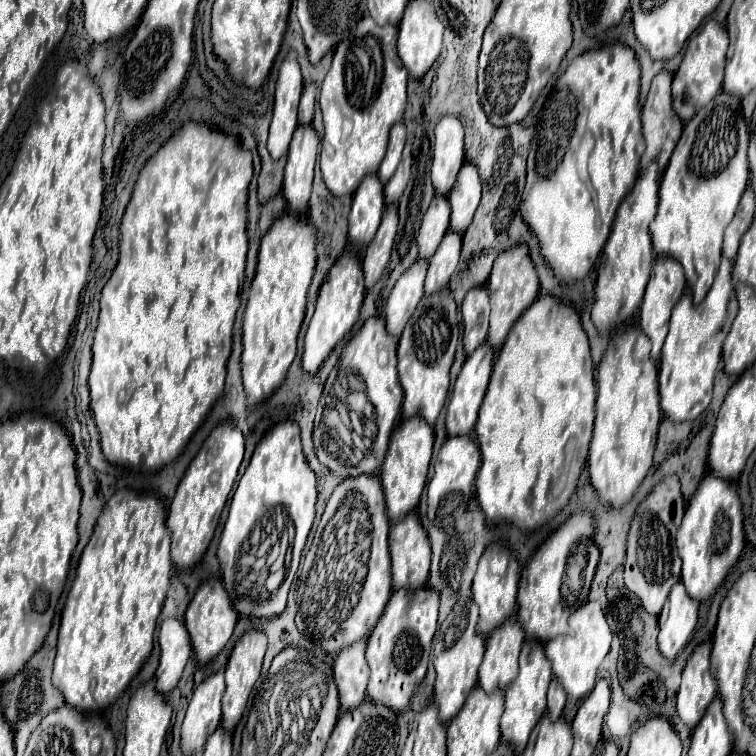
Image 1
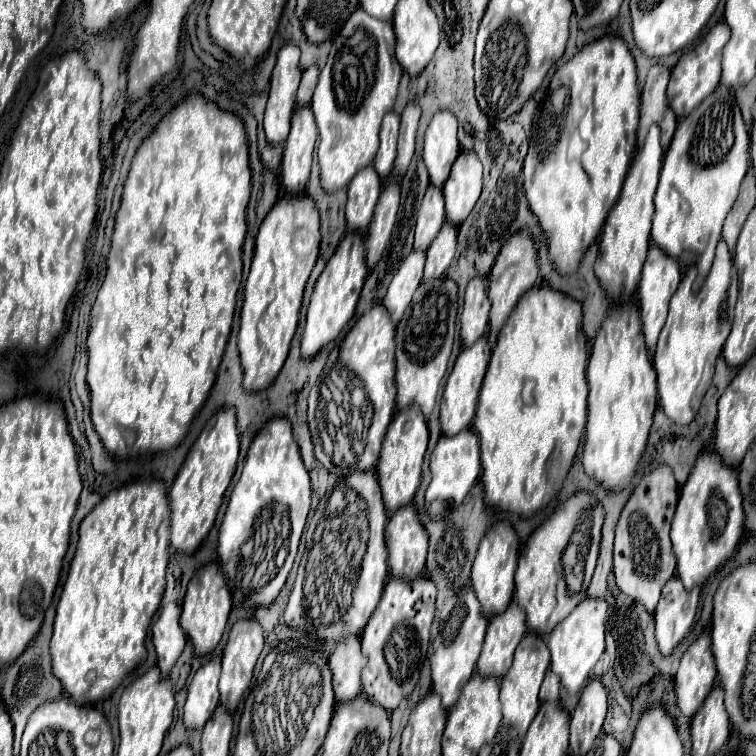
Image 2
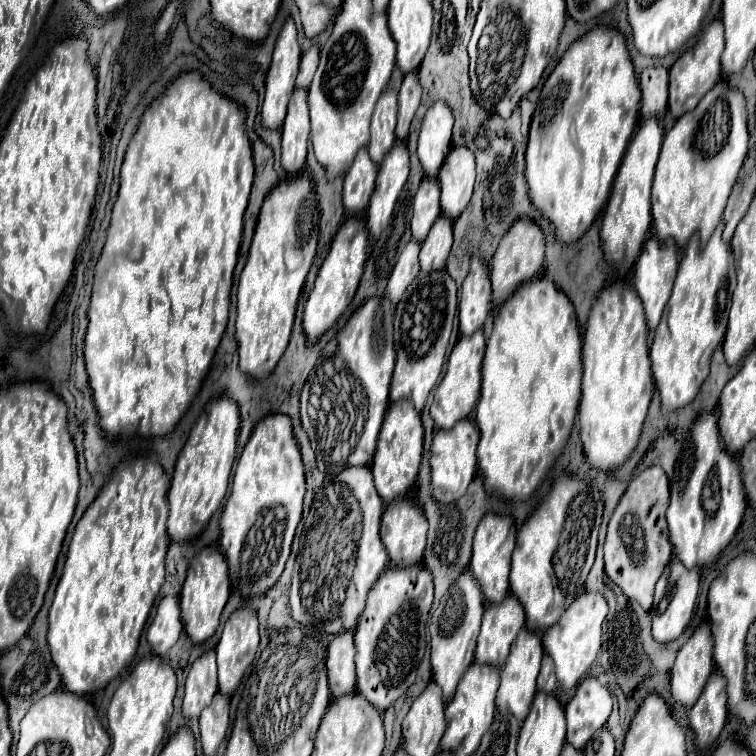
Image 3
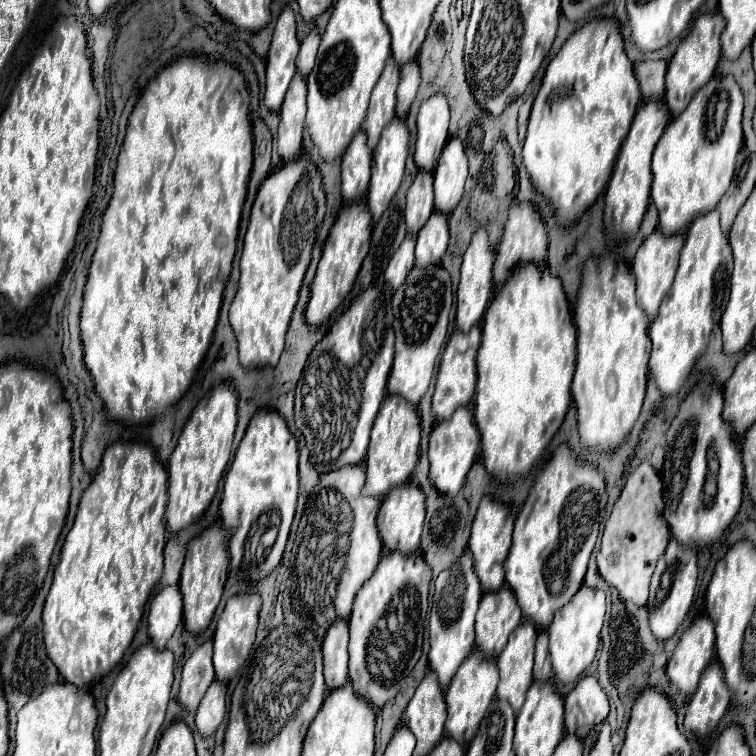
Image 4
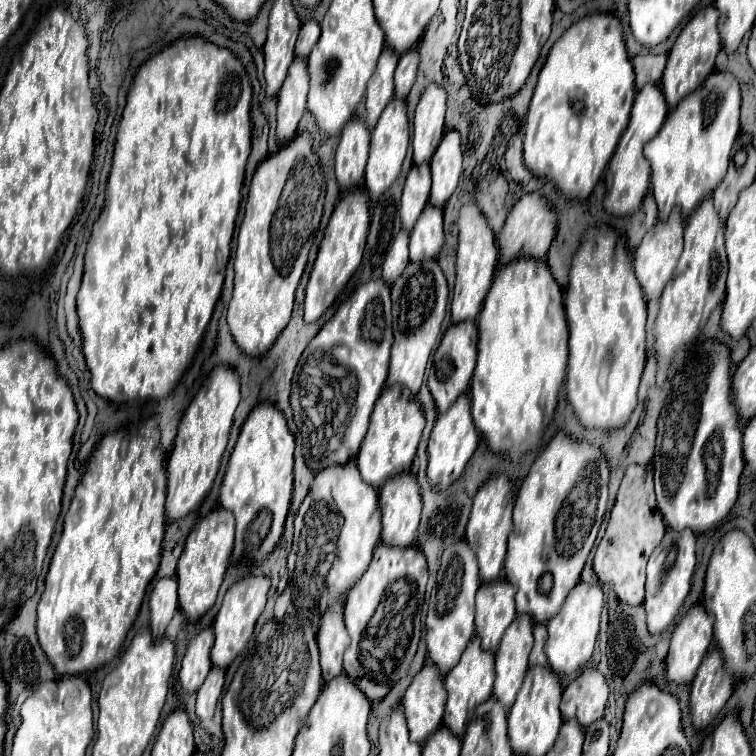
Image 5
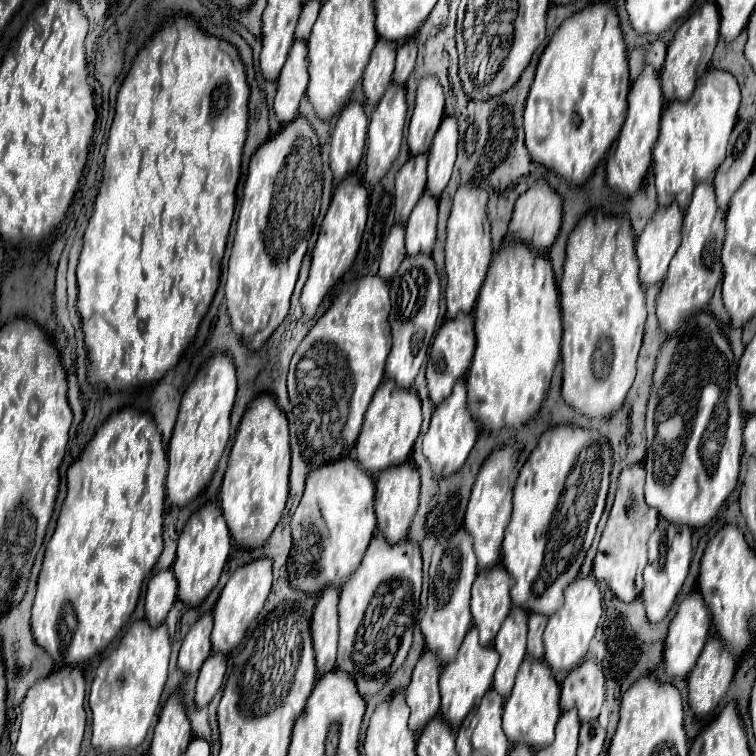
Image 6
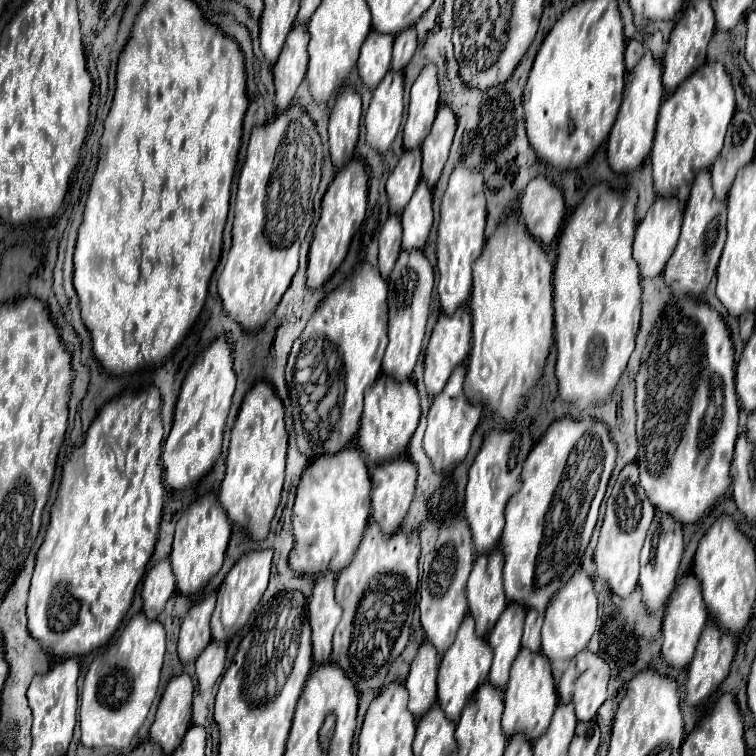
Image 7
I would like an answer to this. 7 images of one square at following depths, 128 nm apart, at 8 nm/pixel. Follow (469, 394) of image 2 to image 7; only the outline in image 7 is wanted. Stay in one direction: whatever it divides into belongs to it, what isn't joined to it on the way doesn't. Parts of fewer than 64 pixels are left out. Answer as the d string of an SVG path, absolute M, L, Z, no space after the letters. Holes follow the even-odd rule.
M460 306L454 314L440 314L440 318L432 330L432 336L430 336L430 342L426 348L426 358L424 358L424 384L432 396L442 392L452 370L466 360L466 356L470 352L470 330L472 330L472 324L470 324L468 306Z

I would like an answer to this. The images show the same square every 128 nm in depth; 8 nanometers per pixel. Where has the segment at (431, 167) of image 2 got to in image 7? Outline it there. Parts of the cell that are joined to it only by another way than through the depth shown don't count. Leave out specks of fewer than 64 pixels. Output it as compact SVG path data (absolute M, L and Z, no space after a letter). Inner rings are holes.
M428 64L418 74L410 88L408 120L404 124L404 148L418 148L430 132L434 114L438 110L438 68Z

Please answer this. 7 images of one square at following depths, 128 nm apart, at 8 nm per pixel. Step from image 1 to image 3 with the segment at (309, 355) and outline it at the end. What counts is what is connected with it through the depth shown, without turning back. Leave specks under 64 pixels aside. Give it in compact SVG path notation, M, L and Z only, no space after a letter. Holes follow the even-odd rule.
M348 216L330 244L330 252L328 252L328 256L326 256L326 260L316 276L314 288L312 288L308 302L304 306L304 332L306 332L310 342L316 342L342 316L342 312L346 310L346 306L350 304L350 300L358 288L366 258L368 258L366 222L362 216Z

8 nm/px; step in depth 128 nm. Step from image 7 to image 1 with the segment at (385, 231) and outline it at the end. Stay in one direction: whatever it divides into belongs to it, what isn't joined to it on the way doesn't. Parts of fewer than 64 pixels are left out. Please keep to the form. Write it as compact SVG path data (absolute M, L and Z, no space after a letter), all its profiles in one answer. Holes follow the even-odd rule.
M416 260L394 284L388 302L386 302L386 322L388 322L388 334L398 338L412 316L418 300L424 294L424 276L426 276L428 262Z

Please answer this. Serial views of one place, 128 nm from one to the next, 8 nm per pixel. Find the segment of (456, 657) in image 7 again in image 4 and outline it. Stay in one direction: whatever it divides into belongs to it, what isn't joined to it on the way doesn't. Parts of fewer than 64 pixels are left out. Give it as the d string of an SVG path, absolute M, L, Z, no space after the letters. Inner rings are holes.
M474 650L464 664L460 664L456 676L452 678L452 684L446 690L446 704L448 704L448 720L446 720L446 734L460 742L462 746L468 746L470 740L474 738L480 720L484 718L484 712L490 704L490 700L496 694L496 686L498 686L498 668L496 668L496 660L488 660L484 658L484 654L480 650Z

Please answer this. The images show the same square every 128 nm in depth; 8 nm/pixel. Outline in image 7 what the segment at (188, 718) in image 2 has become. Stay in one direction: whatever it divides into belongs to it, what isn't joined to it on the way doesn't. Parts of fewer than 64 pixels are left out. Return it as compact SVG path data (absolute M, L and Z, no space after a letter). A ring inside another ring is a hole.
M216 592L208 594L204 600L194 604L182 620L178 638L178 656L182 662L192 662L212 640L210 636L210 616L214 612Z

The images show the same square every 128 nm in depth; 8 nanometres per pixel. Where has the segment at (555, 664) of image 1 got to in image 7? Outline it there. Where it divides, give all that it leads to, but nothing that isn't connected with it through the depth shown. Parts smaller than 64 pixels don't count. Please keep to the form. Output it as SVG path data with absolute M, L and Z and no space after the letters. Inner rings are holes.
M576 570L574 576L556 592L556 596L550 600L544 616L544 626L542 626L542 654L550 662L566 662L572 660L578 652L582 652L596 626L596 590L592 586L590 576L584 570Z

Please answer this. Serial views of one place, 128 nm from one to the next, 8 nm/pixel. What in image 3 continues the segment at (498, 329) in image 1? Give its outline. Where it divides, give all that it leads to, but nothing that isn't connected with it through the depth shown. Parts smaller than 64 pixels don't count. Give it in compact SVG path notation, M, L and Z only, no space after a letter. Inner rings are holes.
M530 218L516 220L510 230L502 236L494 258L490 260L490 280L492 280L492 304L498 308L514 290L516 286L532 280L540 270L544 260L544 234L536 222Z

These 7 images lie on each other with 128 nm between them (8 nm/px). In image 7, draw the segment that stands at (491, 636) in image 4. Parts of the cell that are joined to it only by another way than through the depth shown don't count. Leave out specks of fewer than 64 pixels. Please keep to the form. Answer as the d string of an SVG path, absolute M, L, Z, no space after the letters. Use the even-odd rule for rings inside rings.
M500 548L488 552L488 556L476 556L474 568L468 578L468 604L470 614L476 618L476 632L486 636L502 610L506 608L506 596L502 588L504 554Z

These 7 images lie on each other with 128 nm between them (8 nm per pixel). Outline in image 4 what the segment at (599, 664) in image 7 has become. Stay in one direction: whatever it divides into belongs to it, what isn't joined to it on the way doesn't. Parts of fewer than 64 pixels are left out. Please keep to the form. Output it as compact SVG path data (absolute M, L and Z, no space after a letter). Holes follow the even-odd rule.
M586 676L574 688L576 694L576 736L584 738L596 724L604 722L610 710L608 698L594 676Z

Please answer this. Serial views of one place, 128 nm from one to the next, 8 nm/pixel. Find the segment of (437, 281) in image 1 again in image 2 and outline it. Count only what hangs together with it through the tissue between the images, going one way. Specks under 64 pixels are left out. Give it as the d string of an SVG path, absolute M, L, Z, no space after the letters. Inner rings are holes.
M444 222L444 228L440 228L436 240L432 240L432 244L426 250L424 280L446 276L446 270L456 252L456 234L458 234L456 226L450 222Z

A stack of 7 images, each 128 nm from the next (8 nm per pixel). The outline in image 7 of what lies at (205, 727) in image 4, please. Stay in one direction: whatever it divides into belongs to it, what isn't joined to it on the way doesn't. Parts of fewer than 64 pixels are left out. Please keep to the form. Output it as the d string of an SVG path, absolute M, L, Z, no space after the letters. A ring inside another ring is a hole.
M212 640L204 652L200 652L196 660L196 676L198 676L198 688L210 690L214 682L224 672L224 658L226 658L226 642Z

